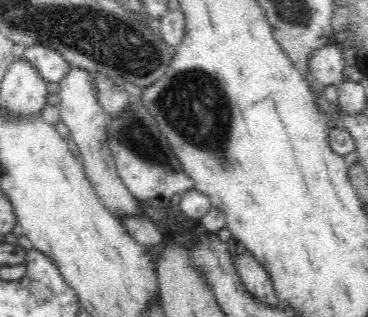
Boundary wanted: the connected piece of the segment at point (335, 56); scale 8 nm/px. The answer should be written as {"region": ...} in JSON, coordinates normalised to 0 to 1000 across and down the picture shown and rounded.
{"region":[[[910,132],[875,142],[859,161],[848,161],[832,208],[875,268],[924,268],[935,252],[929,243],[929,218],[938,208],[935,180],[929,155]]]}

